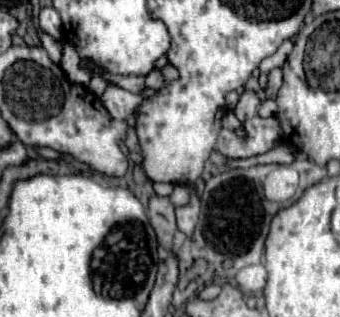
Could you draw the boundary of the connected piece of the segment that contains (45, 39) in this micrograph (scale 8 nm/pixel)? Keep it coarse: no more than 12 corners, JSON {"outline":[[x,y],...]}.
{"outline":[[39,31],[41,45],[55,63],[61,59],[61,45]]}

